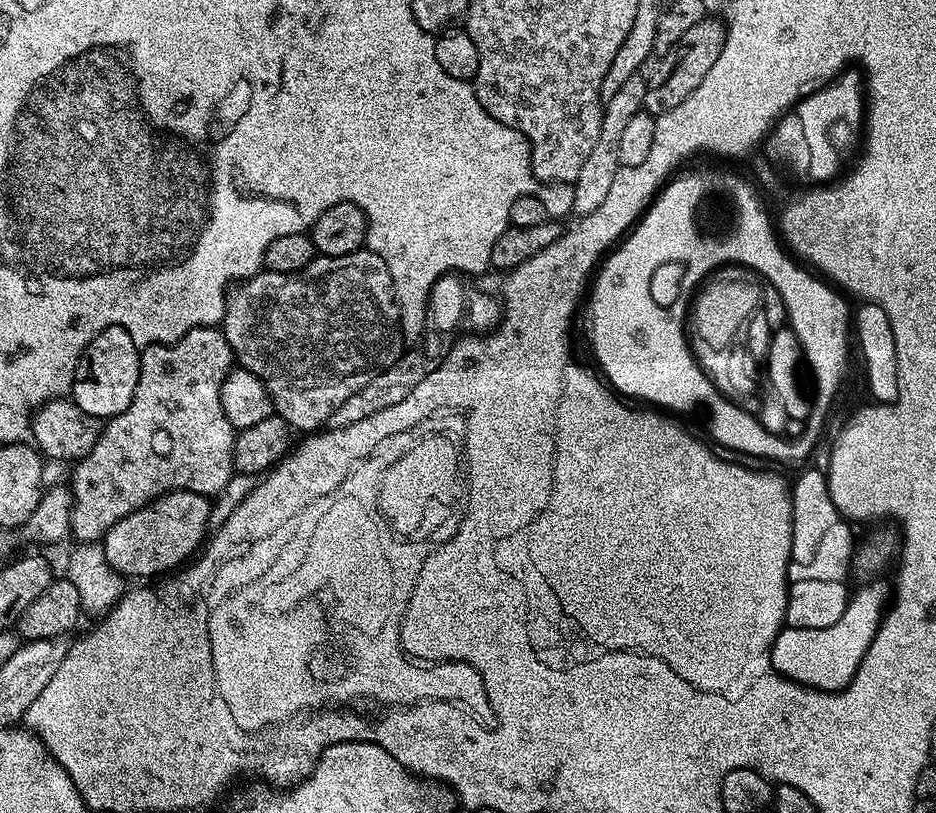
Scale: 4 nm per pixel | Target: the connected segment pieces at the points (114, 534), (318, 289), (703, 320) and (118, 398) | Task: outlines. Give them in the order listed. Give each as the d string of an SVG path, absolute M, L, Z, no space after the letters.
M175 492L167 493L147 504L144 508L134 510L126 514L102 537L102 547L106 554L106 562L110 567L119 572L125 578L131 576L156 576L159 572L164 572L167 568L172 568L175 564L183 565L188 555L192 551L199 549L205 543L209 535L208 519L212 513L212 500L209 497L198 494L197 492Z
M367 250L351 252L345 256L317 255L300 272L274 273L261 270L256 275L249 276L247 280L237 283L224 301L222 331L226 342L230 342L235 363L264 383L268 397L272 399L275 415L281 416L288 423L288 427L297 433L304 432L300 434L312 434L323 429L334 410L338 410L338 406L342 406L342 402L346 402L350 394L358 394L358 390L362 390L362 386L366 386L370 378L378 378L378 374L382 374L382 370L386 370L397 360L406 348L400 335L400 307L396 305L396 291L392 285L390 270L386 270L386 262L382 262L378 254Z
M744 264L710 266L701 273L684 303L684 326L680 337L692 349L688 359L693 365L703 368L709 377L727 373L730 367L728 355L732 352L732 339L745 331L749 317L761 303L762 277L759 272Z
M114 324L104 328L89 342L84 355L76 363L70 399L91 416L111 418L122 414L122 410L130 406L138 386L140 353L141 349L125 328Z

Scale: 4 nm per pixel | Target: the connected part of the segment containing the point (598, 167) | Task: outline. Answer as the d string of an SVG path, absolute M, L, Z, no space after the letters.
M637 74L634 78L629 78L614 94L614 98L610 98L603 105L604 117L602 118L602 126L598 130L598 142L594 142L586 162L582 162L582 170L578 170L578 178L572 184L574 190L572 212L577 217L592 214L606 198L606 193L614 182L614 174L618 174L622 167L618 158L618 145L622 139L622 129L630 122L630 118L634 118L636 112L643 109L645 94L645 77Z

